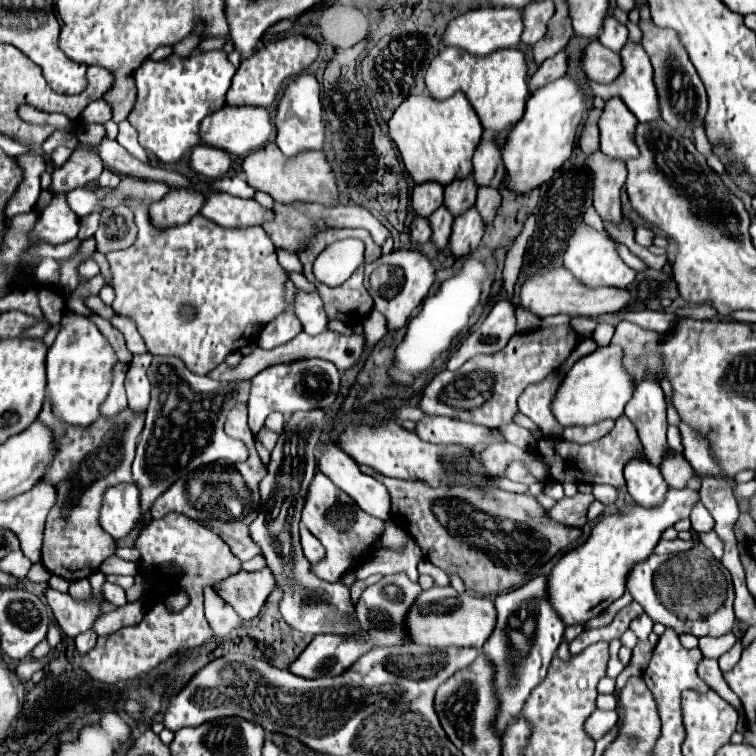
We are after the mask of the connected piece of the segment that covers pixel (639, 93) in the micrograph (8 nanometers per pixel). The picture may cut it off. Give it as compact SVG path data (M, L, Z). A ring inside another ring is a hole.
M627 42L627 48L623 48L621 52L621 60L623 60L623 76L619 76L619 80L615 80L615 84L595 84L591 82L591 92L593 96L599 96L603 100L609 98L621 98L625 102L625 106L637 116L639 122L651 122L651 120L661 120L659 118L659 100L657 100L657 88L655 88L655 80L653 80L653 68L649 62L649 56L645 54L645 50L639 44Z

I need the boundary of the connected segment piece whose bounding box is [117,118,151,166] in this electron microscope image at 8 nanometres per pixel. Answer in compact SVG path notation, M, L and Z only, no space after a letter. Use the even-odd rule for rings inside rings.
M125 118L121 124L119 124L119 136L117 136L117 142L129 152L129 154L133 154L135 158L139 158L143 164L151 164L149 162L149 158L147 158L147 154L145 154L145 150L139 146L139 142L137 142L137 132L135 132L135 128L131 126L129 120Z

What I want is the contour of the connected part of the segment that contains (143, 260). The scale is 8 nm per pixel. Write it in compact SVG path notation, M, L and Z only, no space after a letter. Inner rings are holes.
M129 198L129 208L133 210L139 228L137 240L129 248L107 252L111 286L115 290L113 310L129 316L137 324L137 330L153 356L175 356L183 360L191 372L209 374L229 352L247 346L251 336L257 338L257 332L285 308L283 282L287 280L287 274L279 266L277 250L263 228L227 230L201 214L181 226L157 228L149 220L147 204L141 198ZM183 304L193 304L197 308L193 320L183 320L179 316Z

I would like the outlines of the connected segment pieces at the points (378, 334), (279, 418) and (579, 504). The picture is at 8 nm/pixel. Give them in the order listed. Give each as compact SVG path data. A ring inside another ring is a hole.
M373 308L373 312L363 320L363 330L365 330L365 336L367 336L367 348L375 346L387 332L387 322L385 322L385 316Z
M275 412L275 414L271 414L271 416L267 416L267 420L265 420L265 426L267 426L269 430L273 430L275 434L279 434L279 432L283 432L283 426L285 426L285 418L283 418L283 414L279 414L279 412Z
M577 494L573 498L563 498L545 514L557 524L581 528L587 522L587 508L593 500L593 494Z

